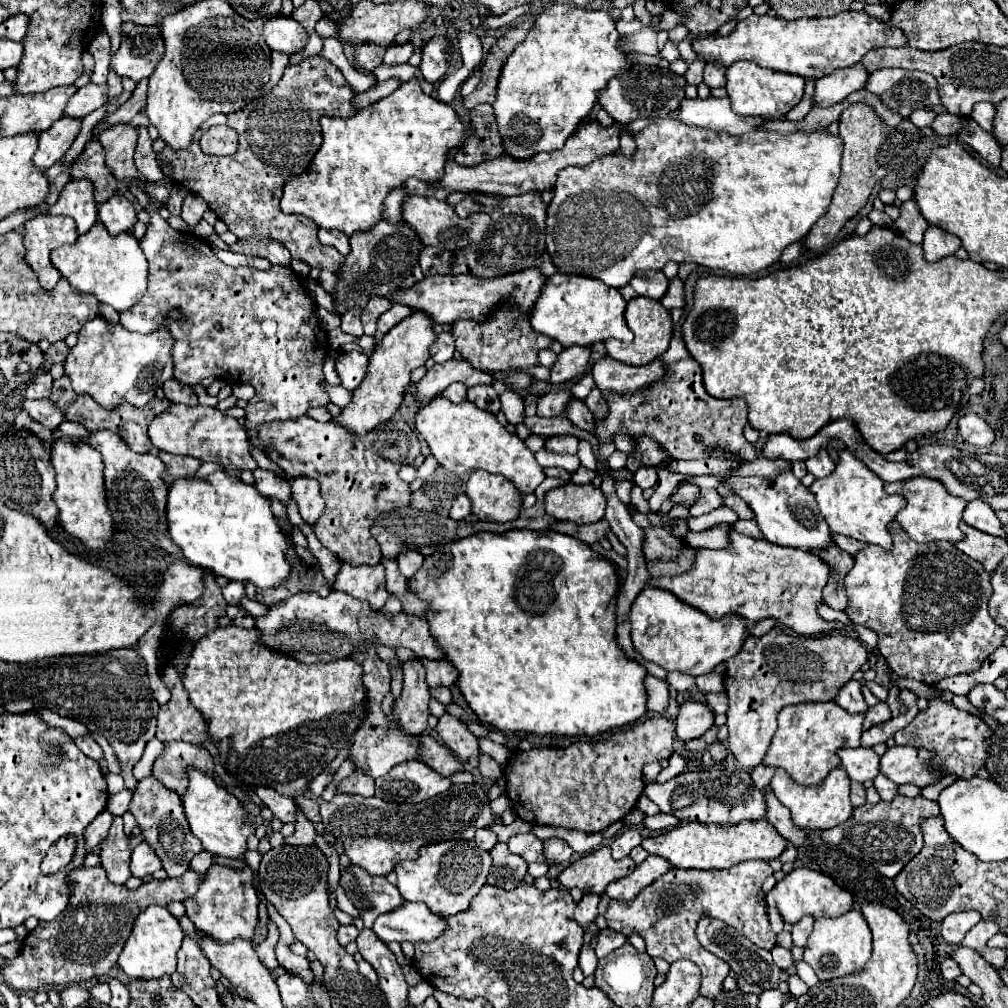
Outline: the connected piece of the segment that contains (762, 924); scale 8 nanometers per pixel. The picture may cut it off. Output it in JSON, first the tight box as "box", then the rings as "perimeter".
{"box":[606,860,776,998],"perimeter":[[[764,860],[742,862],[726,870],[680,870],[670,868],[656,882],[646,886],[632,902],[610,902],[606,910],[608,928],[624,936],[640,934],[646,940],[646,954],[652,958],[664,958],[676,962],[680,958],[692,960],[702,970],[702,988],[700,994],[706,998],[716,998],[722,992],[722,982],[728,976],[730,968],[724,960],[716,958],[704,950],[696,938],[698,920],[704,916],[718,918],[728,926],[734,926],[750,942],[772,950],[776,946],[776,934],[770,928],[764,902],[758,900],[762,894],[762,882],[772,876],[774,870]]]}

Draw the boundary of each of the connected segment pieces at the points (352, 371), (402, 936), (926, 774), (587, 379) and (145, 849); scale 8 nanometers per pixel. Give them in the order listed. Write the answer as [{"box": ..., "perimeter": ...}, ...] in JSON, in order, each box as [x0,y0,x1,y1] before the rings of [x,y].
[{"box":[336,350,368,392],"perimeter":[[[360,350],[342,352],[336,360],[336,374],[340,378],[340,384],[350,392],[356,390],[366,376],[366,366],[368,366],[368,356],[362,354]]]},{"box":[372,902,446,942],"perimeter":[[[404,902],[398,910],[374,920],[372,930],[382,942],[430,942],[446,930],[446,922],[422,902]]]},{"box":[880,746,946,788],"perimeter":[[[894,746],[882,756],[880,770],[896,784],[916,784],[920,788],[940,782],[946,772],[940,764],[932,764],[932,752],[914,746]]]},{"box":[572,374,594,400],"perimeter":[[[586,374],[586,376],[582,376],[578,382],[572,384],[572,394],[574,394],[576,398],[584,400],[584,398],[590,394],[592,388],[594,388],[594,380],[592,380],[590,374]]]},{"box":[130,844,162,878],"perimeter":[[[138,844],[134,850],[132,850],[132,860],[130,860],[130,870],[134,876],[142,878],[146,874],[154,874],[156,870],[160,870],[162,864],[160,864],[160,858],[156,856],[156,852],[146,844]]]}]

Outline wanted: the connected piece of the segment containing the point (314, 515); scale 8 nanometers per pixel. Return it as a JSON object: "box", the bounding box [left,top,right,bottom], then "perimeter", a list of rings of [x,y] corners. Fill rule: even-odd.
{"box":[292,478,324,526],"perimeter":[[[294,478],[292,494],[298,502],[300,516],[308,526],[314,526],[320,514],[324,512],[324,498],[320,496],[320,486],[310,478]]]}

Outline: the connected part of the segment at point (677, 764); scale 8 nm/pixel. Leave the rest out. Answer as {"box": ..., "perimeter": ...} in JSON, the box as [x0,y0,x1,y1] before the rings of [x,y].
{"box":[654,752,686,782],"perimeter":[[[674,752],[670,758],[668,758],[668,766],[656,776],[656,780],[654,782],[668,782],[670,778],[674,778],[674,776],[678,776],[678,774],[682,774],[684,770],[686,770],[686,758],[680,754],[680,752]]]}

